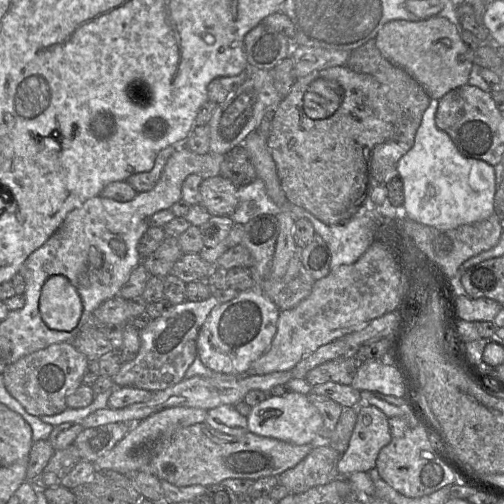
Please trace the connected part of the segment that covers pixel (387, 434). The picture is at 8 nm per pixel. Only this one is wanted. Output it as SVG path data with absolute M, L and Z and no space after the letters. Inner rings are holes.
M373 405L357 409L357 421L347 450L337 463L340 476L375 468L380 450L392 439L388 417Z

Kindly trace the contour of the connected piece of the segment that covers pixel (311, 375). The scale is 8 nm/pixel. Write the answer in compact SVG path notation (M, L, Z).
M342 356L336 359L327 361L311 369L305 376L305 380L311 385L315 386L326 382L335 382L343 385L350 385L353 382L358 366L360 365L355 356Z

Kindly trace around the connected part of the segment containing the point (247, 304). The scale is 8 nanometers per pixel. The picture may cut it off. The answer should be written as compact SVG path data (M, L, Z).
M257 288L214 307L197 337L197 355L209 369L225 374L243 373L270 347L277 331L279 308Z

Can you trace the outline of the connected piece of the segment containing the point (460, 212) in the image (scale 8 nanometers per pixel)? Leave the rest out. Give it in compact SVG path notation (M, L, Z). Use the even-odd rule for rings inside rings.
M431 99L413 147L397 163L404 188L404 217L438 229L453 229L494 214L495 169L485 161L463 157L451 138L435 124L437 99Z

